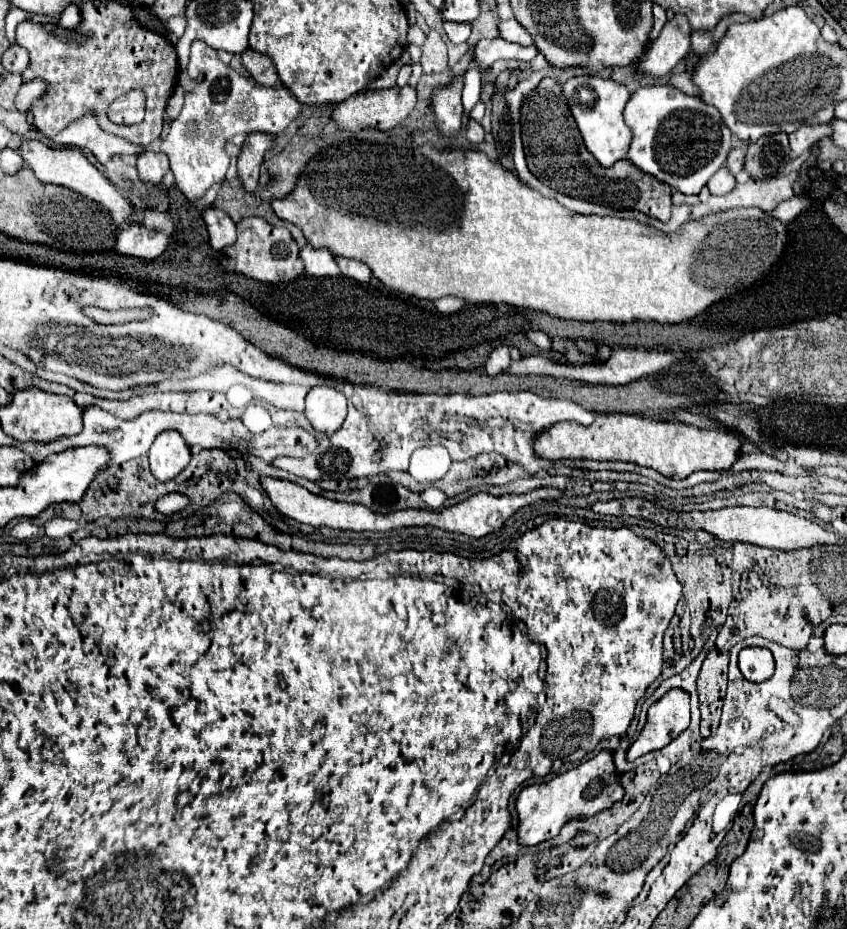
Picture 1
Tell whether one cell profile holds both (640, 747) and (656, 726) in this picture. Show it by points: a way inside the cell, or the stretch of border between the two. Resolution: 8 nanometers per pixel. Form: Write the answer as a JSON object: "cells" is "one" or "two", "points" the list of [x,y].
{"cells":"one","points":[[649,745]]}

